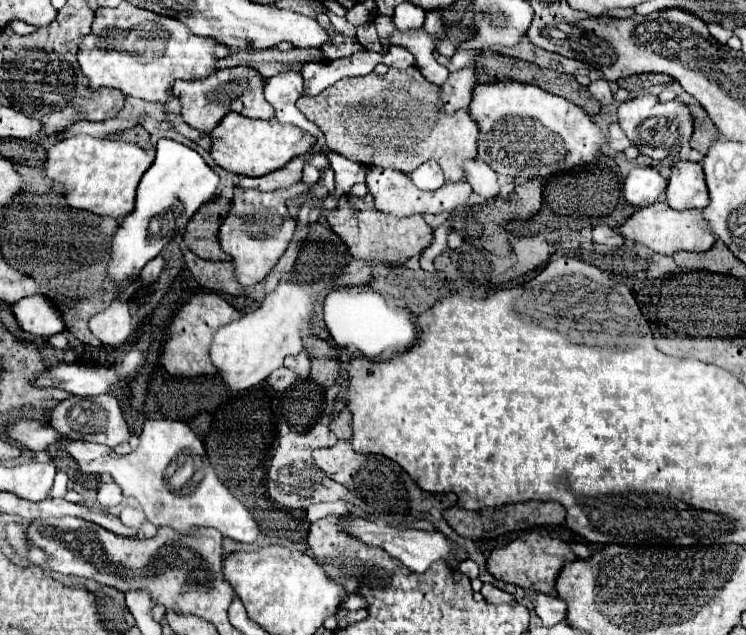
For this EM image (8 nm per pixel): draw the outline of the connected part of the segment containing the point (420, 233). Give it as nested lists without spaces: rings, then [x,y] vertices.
[[[372,194],[366,198],[340,196],[338,208],[334,212],[324,214],[332,230],[340,236],[340,240],[348,246],[352,258],[358,260],[376,260],[386,262],[386,266],[402,266],[410,258],[420,256],[432,244],[432,228],[424,224],[422,216],[406,216],[396,218],[384,212],[378,212],[372,202]]]

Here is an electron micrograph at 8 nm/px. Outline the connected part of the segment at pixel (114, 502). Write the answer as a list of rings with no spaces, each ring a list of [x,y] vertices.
[[[102,484],[98,488],[98,502],[104,508],[116,508],[122,504],[122,490],[116,484]]]

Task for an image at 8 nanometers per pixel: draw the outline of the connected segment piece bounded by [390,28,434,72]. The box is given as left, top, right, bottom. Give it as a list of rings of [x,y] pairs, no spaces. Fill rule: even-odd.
[[[424,28],[408,32],[408,34],[402,34],[400,30],[396,30],[390,36],[390,44],[398,44],[398,46],[408,48],[416,58],[416,66],[420,72],[422,72],[422,68],[430,68],[430,54],[432,54],[430,48],[434,46],[434,40],[424,32]]]

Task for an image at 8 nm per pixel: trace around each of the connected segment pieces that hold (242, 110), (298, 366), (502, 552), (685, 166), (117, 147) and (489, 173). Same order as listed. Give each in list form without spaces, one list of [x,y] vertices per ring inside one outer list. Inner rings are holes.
[[[236,66],[226,70],[216,70],[208,78],[202,80],[178,80],[172,88],[174,96],[182,104],[182,118],[188,126],[196,128],[202,134],[210,134],[214,126],[228,114],[238,112],[248,118],[270,120],[274,118],[274,108],[264,98],[264,84],[262,76],[248,66]]]
[[[300,352],[298,356],[286,358],[286,360],[284,360],[284,366],[290,368],[290,370],[294,370],[300,378],[304,378],[304,376],[306,376],[306,370],[308,370],[308,366],[310,366],[310,360],[306,358],[304,352]],[[288,362],[290,362],[290,364],[288,364]]]
[[[526,531],[522,532],[516,540],[512,540],[508,546],[492,550],[486,560],[486,568],[496,580],[510,582],[526,590],[536,590],[548,596],[556,596],[556,590],[554,590],[556,576],[564,566],[564,562],[572,562],[572,560],[576,560],[576,556],[566,542],[540,536],[536,531]]]
[[[676,162],[666,188],[666,198],[674,210],[702,210],[708,204],[708,188],[698,162]]]
[[[78,134],[48,148],[44,172],[54,186],[64,190],[64,198],[72,208],[122,220],[134,208],[136,186],[152,160],[154,152],[146,152],[134,144]]]
[[[482,158],[466,160],[462,164],[462,170],[464,170],[464,180],[482,198],[492,200],[492,198],[496,198],[500,194],[500,186],[498,186],[498,180],[496,180],[498,176]]]

